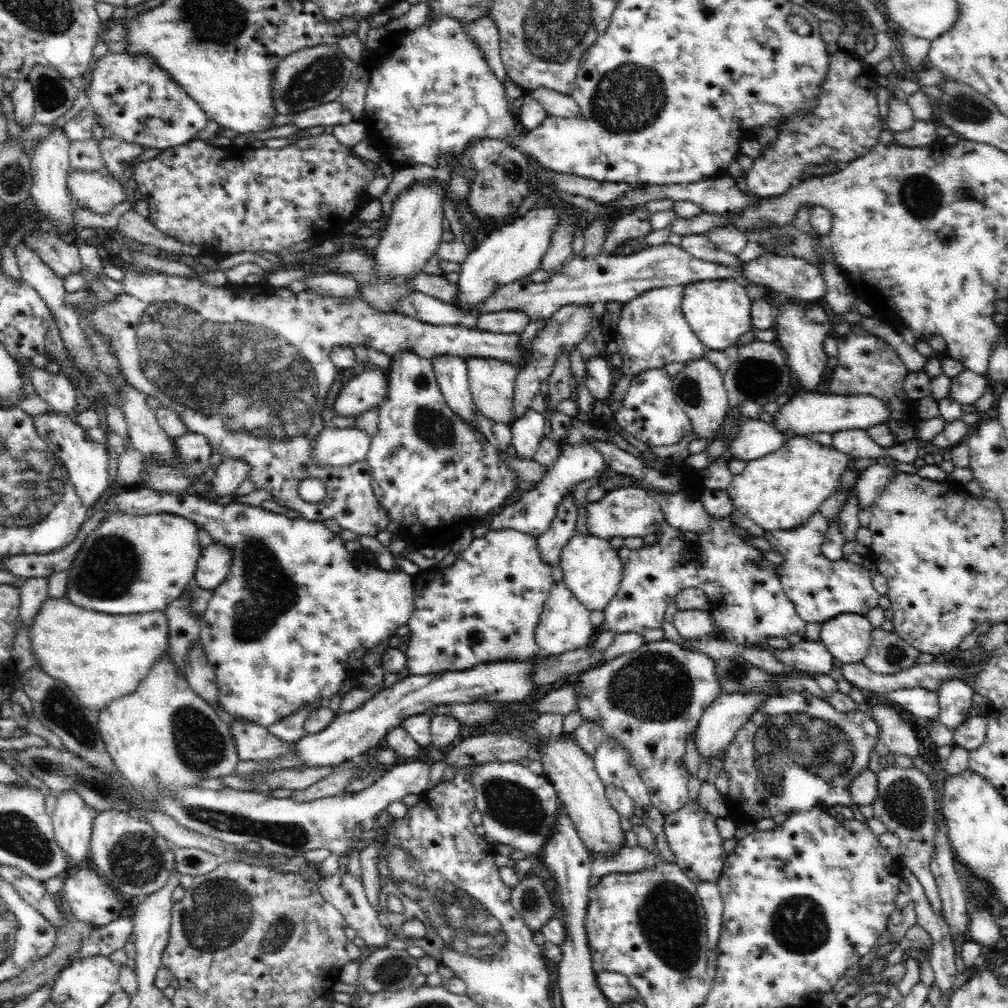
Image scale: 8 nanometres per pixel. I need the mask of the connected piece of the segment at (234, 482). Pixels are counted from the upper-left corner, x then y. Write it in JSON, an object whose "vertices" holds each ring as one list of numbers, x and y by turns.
{"vertices":[[228,458,223,460,212,479,212,487,217,496,226,496,235,491,244,480,248,480,250,466,244,458]]}

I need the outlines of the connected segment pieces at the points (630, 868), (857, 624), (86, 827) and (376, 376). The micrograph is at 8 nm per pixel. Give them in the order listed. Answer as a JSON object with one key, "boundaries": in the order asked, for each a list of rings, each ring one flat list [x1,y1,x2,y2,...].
{"boundaries":[[[624,846,614,856,604,856,604,859,594,859,591,862,590,884,596,884,602,876,612,873,631,874,643,871,654,871,659,865,659,858,654,851,641,847]],[[839,614,820,623,819,642,840,664,863,661,873,628,866,615]],[[66,789,56,796,51,823,58,846,68,855,72,869,86,867,95,814,96,811,74,789]],[[362,371,344,384,330,408,334,418,358,417,368,408,380,404,386,394,386,379,379,371]]]}

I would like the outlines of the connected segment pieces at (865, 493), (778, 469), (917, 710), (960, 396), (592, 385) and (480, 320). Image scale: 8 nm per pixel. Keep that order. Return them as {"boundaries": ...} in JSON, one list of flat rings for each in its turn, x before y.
{"boundaries":[[[880,465,870,466,862,472,857,485,855,486,855,498,859,512,868,510,869,506,881,493,889,476,896,471]],[[793,437,776,450,758,460,750,460,740,474,734,475,730,485,726,488,730,495,735,510,750,517,764,531,792,530,804,524,808,516,817,511,819,502,833,493,833,488,838,484,844,468,849,466,852,458,848,454,836,451,831,446,823,446,806,437]],[[906,688,886,695,887,700,900,704,918,718,919,721,938,718,940,705,937,694,926,688]],[[966,369,951,381,948,398,968,409,983,396,988,390,988,385,988,377,984,379,975,372]],[[598,353,589,356,584,363,584,382,597,401,610,402,612,374,607,363,608,357]],[[521,310,484,311,477,315,474,328,478,332,518,335,527,326,527,314]]]}

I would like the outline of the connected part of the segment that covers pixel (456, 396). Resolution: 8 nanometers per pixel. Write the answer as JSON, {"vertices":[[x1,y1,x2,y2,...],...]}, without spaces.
{"vertices":[[440,356,432,360,444,403,456,419,460,419,474,433,481,433,479,412,475,408,467,377,467,362,458,356]]}

